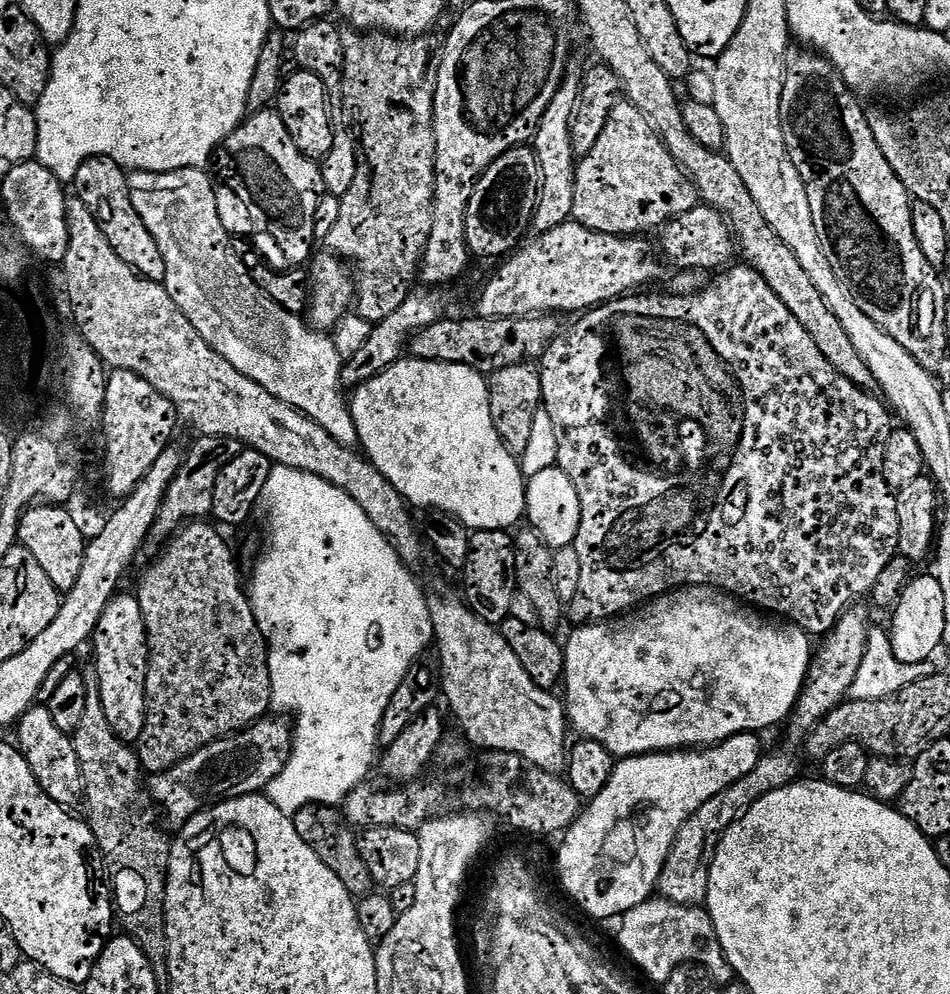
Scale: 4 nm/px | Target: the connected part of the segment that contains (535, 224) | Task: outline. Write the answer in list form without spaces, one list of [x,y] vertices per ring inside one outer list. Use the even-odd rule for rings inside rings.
[[[565,75],[534,133],[534,151],[536,161],[540,163],[540,203],[536,205],[536,216],[532,220],[532,228],[537,233],[549,232],[572,220],[578,163],[578,153],[572,145],[572,124],[580,103],[581,85],[579,75]]]

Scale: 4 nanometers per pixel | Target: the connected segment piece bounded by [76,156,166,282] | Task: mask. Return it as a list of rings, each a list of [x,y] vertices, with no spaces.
[[[95,156],[90,158],[78,170],[76,180],[82,182],[79,195],[85,204],[94,210],[96,221],[100,223],[101,230],[114,246],[114,250],[125,262],[136,269],[145,280],[163,281],[166,274],[166,262],[158,250],[158,242],[146,230],[142,218],[134,210],[132,194],[128,191],[128,176],[125,169],[121,168],[110,158]]]

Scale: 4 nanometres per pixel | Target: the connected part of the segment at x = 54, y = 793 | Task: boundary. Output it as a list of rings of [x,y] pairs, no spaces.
[[[33,706],[29,708],[20,717],[16,730],[17,738],[15,737],[15,739],[18,741],[20,755],[26,758],[34,778],[40,783],[45,794],[54,802],[61,804],[63,808],[83,809],[85,807],[83,776],[80,773],[73,737],[58,728],[48,707]]]

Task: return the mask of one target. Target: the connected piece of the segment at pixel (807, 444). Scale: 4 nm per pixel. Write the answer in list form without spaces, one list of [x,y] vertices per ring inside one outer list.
[[[750,266],[744,268],[729,267],[701,296],[640,296],[644,294],[629,294],[619,300],[609,300],[608,303],[599,305],[581,315],[580,320],[572,329],[561,334],[538,361],[538,371],[540,373],[540,394],[542,397],[542,407],[546,413],[550,414],[550,419],[554,424],[554,435],[557,438],[557,458],[556,463],[559,468],[574,482],[574,490],[578,490],[578,502],[580,503],[580,525],[576,535],[574,553],[576,560],[580,563],[580,577],[576,580],[576,596],[570,600],[570,620],[572,616],[573,625],[583,626],[607,621],[617,614],[624,614],[633,606],[643,605],[649,600],[654,600],[665,592],[671,592],[674,588],[686,588],[690,584],[705,584],[707,588],[718,588],[722,592],[727,592],[729,596],[736,597],[737,600],[759,610],[764,614],[771,614],[776,618],[783,618],[785,621],[797,624],[803,632],[811,634],[813,637],[823,637],[832,631],[841,616],[857,603],[859,596],[867,597],[875,586],[876,579],[882,574],[889,562],[898,555],[900,547],[900,535],[898,534],[898,506],[896,505],[896,492],[889,488],[884,477],[884,451],[886,442],[894,430],[892,424],[893,413],[889,405],[883,399],[865,392],[854,382],[850,382],[814,346],[814,338],[806,334],[806,326],[786,310],[786,302],[770,290],[766,278],[758,274]]]

